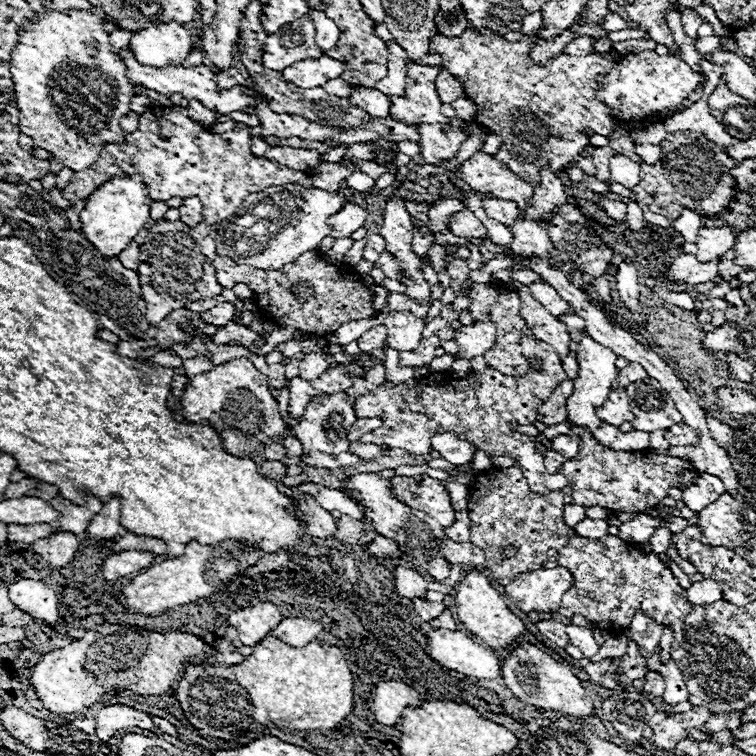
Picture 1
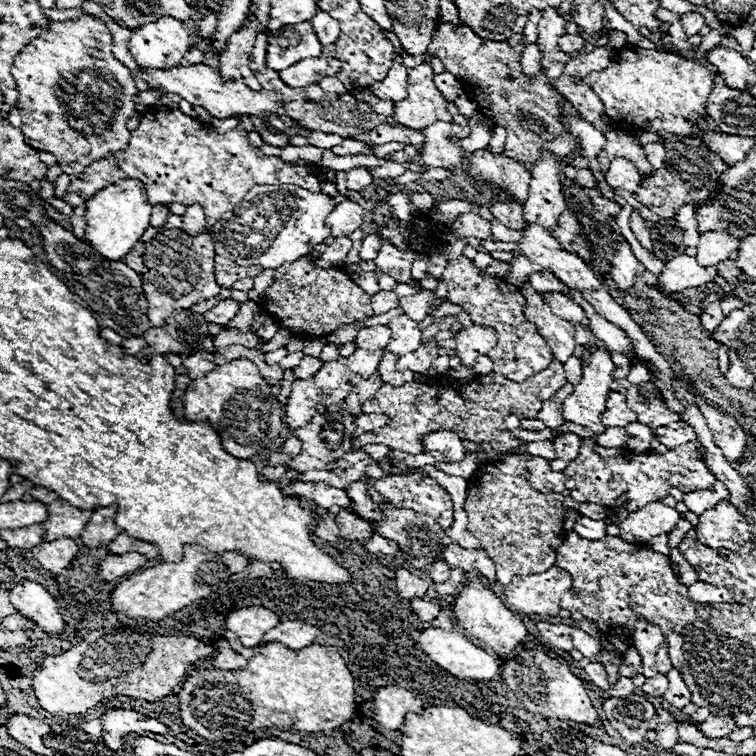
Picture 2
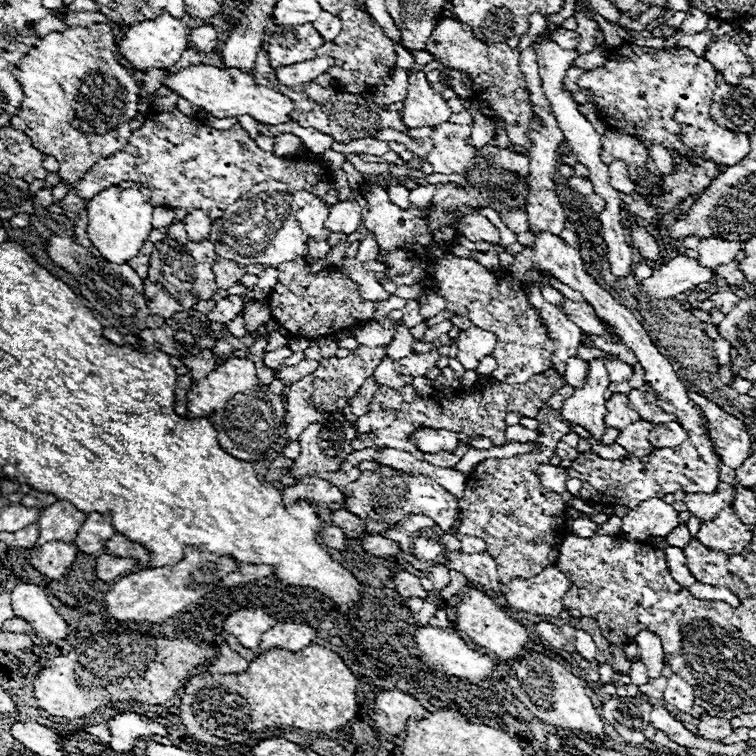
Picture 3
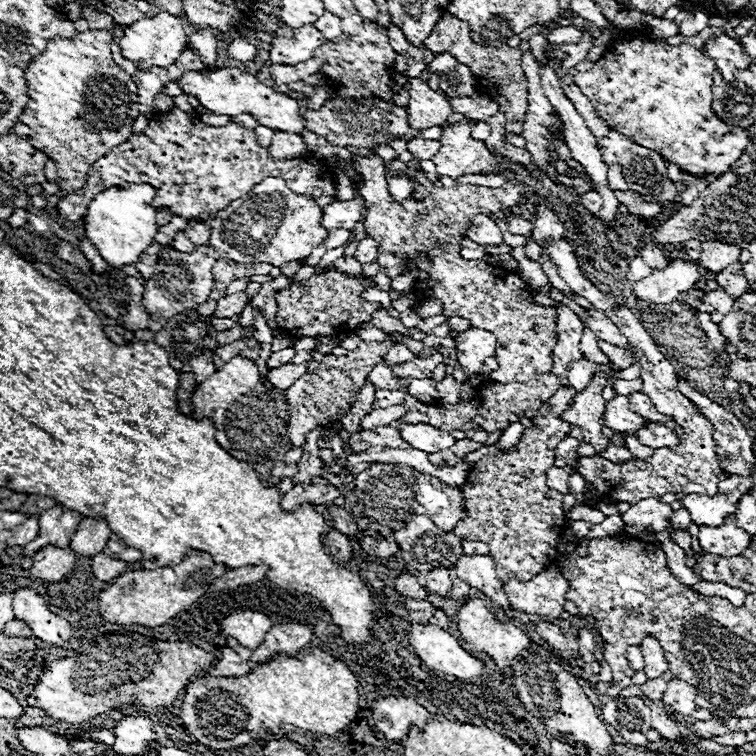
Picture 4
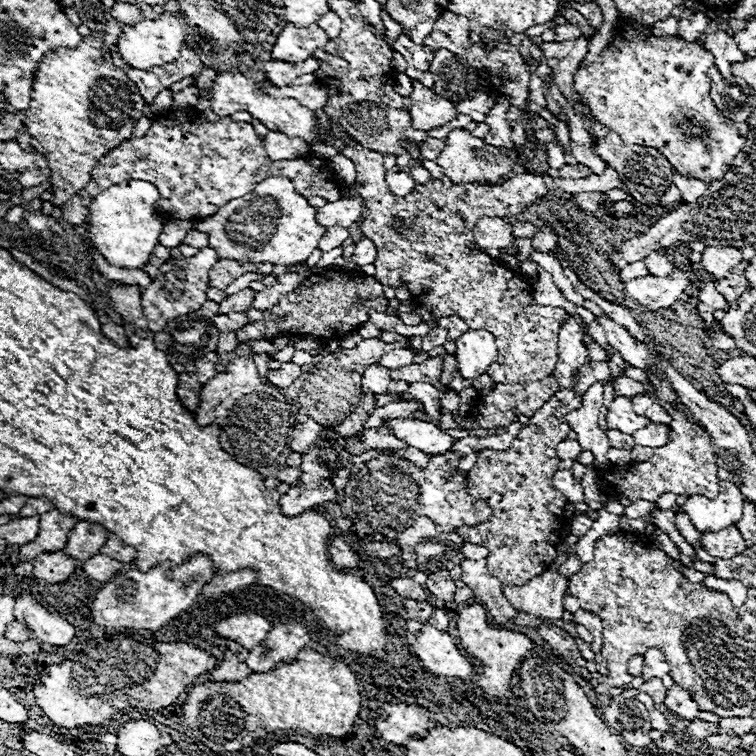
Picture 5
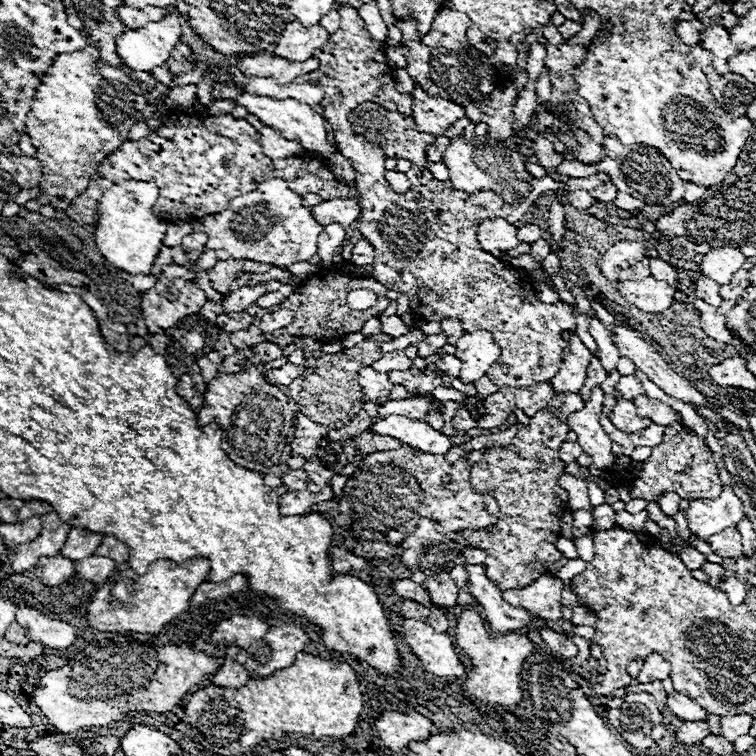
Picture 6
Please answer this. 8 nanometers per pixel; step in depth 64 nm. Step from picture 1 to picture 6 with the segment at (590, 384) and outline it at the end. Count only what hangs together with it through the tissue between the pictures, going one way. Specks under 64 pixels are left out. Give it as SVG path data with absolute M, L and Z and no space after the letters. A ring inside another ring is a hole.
M596 386L580 412L568 414L568 426L578 434L578 444L592 458L590 472L594 476L606 474L614 466L614 456L610 448L610 438L600 426L600 414L604 406L604 392Z

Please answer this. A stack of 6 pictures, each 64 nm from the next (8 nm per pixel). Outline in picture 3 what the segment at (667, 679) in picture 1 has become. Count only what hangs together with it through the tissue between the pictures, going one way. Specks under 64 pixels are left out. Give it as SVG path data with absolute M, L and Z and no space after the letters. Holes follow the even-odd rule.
M672 674L668 678L668 688L664 690L664 700L676 706L680 712L688 712L694 706L694 692L686 680L682 680L678 674Z

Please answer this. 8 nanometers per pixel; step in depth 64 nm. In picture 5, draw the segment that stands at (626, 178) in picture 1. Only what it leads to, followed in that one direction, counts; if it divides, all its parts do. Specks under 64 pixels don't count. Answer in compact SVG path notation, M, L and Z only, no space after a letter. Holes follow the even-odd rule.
M348 142L342 148L342 154L350 158L356 166L356 182L352 184L354 190L360 194L364 200L364 214L362 214L362 232L366 238L374 242L378 248L376 256L376 274L374 278L384 284L398 288L400 284L406 284L414 302L420 306L432 308L432 314L436 318L442 316L460 316L466 320L468 328L484 328L494 334L496 346L498 346L498 360L496 364L488 368L487 374L496 384L524 384L524 382L536 382L540 378L546 378L548 374L554 372L558 354L558 330L564 322L566 310L564 308L554 308L554 306L540 306L532 298L532 286L522 280L518 272L512 272L498 264L494 258L486 254L476 254L468 256L466 246L472 244L472 226L476 224L476 218L486 216L500 216L508 222L516 220L516 216L530 206L538 196L544 196L550 192L554 186L563 192L577 194L581 192L606 192L612 188L624 188L618 172L608 166L608 170L602 176L588 176L582 179L552 178L552 176L532 176L532 174L518 174L512 178L506 186L480 186L480 184L456 185L445 176L445 185L441 180L429 181L429 188L425 185L416 185L415 189L405 197L394 196L388 190L388 184L384 180L386 168L384 168L384 158L380 152L374 150L364 150L362 146L356 146L356 142Z

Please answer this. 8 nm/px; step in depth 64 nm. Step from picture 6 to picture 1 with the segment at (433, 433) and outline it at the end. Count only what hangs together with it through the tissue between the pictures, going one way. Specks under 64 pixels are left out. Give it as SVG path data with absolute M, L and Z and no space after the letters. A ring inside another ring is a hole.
M440 434L440 436L434 436L432 438L432 448L444 460L448 460L454 466L462 466L462 464L472 462L474 452L476 452L476 446L474 444L470 444L466 440L460 440L456 434Z

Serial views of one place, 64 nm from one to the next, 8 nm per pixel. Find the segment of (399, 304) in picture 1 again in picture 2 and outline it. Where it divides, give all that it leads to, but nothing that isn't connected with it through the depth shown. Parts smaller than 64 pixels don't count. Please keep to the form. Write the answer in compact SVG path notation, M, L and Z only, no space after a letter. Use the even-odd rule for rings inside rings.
M424 290L424 292L418 292L408 298L398 298L398 304L400 304L402 312L406 312L410 318L416 318L416 322L422 322L428 316L434 294L434 291Z

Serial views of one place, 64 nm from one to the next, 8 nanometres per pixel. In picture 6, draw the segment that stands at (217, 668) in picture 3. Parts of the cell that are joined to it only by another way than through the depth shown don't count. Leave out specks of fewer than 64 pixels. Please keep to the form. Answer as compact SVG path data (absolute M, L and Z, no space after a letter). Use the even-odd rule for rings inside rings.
M224 656L224 664L216 670L216 674L212 674L210 680L216 686L242 686L250 680L250 676L244 666L236 664L230 656Z

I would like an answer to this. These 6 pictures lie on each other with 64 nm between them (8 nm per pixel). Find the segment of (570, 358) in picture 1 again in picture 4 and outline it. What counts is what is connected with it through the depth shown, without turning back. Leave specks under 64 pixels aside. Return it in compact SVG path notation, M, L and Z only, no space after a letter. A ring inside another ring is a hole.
M584 358L570 362L570 366L568 366L568 386L572 386L574 390L582 390L584 386L588 386L592 372L596 372L598 368L600 368L598 364L592 364Z

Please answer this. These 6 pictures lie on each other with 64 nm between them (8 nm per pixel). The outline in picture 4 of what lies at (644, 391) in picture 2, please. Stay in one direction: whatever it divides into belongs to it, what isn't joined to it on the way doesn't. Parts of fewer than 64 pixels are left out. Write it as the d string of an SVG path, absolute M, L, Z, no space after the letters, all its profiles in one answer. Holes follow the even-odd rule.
M634 392L628 396L630 398L630 406L636 414L640 414L642 418L646 418L648 422L670 422L672 418L658 412L656 406L650 402L650 398L644 392Z

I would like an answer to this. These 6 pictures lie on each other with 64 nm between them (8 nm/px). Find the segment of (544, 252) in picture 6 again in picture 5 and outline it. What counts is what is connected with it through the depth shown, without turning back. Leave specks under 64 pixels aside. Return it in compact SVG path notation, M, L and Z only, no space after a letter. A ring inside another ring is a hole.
M544 222L532 238L532 248L540 250L540 252L552 252L556 242L558 242L558 234L556 234L554 226L550 222Z

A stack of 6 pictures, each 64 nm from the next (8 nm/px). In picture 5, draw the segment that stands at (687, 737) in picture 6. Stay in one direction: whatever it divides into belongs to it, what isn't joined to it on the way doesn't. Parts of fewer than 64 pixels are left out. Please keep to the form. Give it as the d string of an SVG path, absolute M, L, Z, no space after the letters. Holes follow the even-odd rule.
M694 720L686 726L686 734L690 738L698 738L698 740L704 740L712 734L720 734L720 726L718 724L710 724L710 722L702 722L702 720Z

